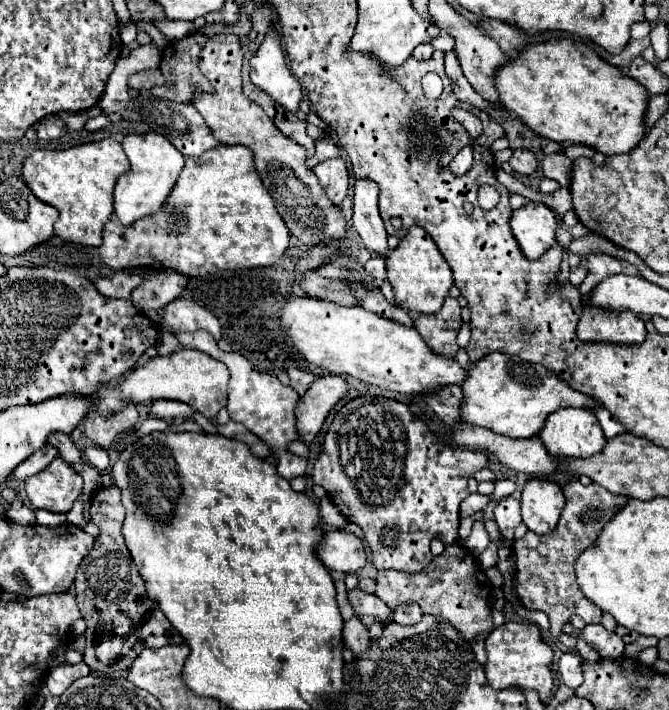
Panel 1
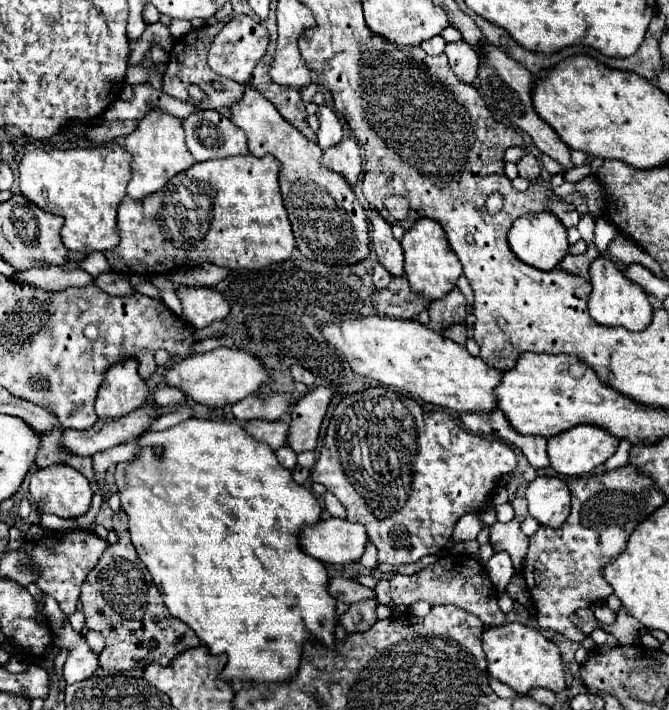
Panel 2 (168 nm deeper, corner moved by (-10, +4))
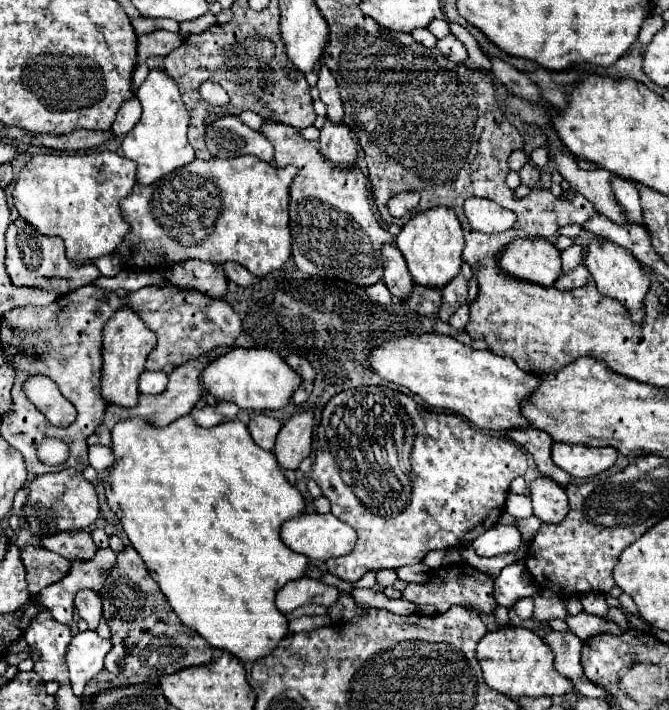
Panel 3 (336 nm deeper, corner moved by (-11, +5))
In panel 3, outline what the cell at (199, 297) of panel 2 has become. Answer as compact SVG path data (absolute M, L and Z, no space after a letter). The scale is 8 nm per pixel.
M198 259L174 263L168 281L176 283L180 289L196 289L212 297L224 297L228 285L228 279L220 265L204 263Z

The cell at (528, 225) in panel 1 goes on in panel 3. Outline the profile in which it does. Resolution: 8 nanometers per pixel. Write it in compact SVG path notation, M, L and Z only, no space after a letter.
M542 237L516 239L500 257L500 269L508 277L552 287L562 275L560 251Z

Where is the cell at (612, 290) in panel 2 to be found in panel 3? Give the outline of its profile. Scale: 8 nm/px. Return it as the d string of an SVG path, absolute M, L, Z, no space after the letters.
M592 239L584 251L584 265L594 277L596 287L602 295L616 297L618 301L622 301L622 305L630 311L636 323L644 319L644 295L648 293L650 279L644 273L642 265L636 261L636 257L628 249L612 243L610 239Z

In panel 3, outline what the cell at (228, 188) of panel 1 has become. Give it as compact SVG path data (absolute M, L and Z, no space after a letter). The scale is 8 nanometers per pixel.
M244 155L244 157L234 157L234 159L210 159L210 161L200 161L200 159L194 159L192 163L164 175L162 179L158 179L156 183L152 185L134 185L132 193L126 195L122 201L120 201L120 207L122 207L122 213L124 213L124 219L130 223L130 231L128 235L124 237L124 245L120 247L120 251L128 251L126 255L122 255L126 259L128 265L134 265L134 267L140 267L140 269L146 269L146 267L152 267L152 269L166 269L170 267L172 263L176 261L182 261L182 259L200 259L200 261L214 261L214 263L226 263L226 261L234 261L234 263L240 263L242 267L246 267L248 271L252 271L254 275L258 277L264 277L268 275L270 271L274 269L280 269L288 257L290 257L290 225L288 225L288 201L290 201L290 185L292 185L292 179L296 177L296 167L288 165L288 167L276 167L276 165L270 165L270 163L264 163L262 159L256 159L252 155Z

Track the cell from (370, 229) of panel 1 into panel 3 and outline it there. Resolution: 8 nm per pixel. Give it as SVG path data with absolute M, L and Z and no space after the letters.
M386 245L382 255L384 255L384 285L390 289L396 301L404 303L404 299L408 299L414 287L414 279L406 269L406 261L402 253L396 249L396 245L390 247Z

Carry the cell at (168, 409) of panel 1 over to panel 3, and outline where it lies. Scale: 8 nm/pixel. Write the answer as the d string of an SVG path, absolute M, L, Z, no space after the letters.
M144 371L138 379L138 391L146 395L158 395L166 389L168 375L164 371Z

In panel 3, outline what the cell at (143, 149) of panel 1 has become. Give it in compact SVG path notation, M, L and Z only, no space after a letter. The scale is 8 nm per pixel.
M152 69L144 79L144 83L138 87L136 97L142 103L142 119L122 139L122 151L124 157L138 163L138 183L150 185L160 177L164 177L166 173L194 161L194 149L186 137L190 127L190 115L188 109L184 107L178 85L164 71Z

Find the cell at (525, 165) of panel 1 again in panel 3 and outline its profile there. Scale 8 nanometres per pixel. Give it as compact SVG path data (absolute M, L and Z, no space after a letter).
M526 163L526 165L518 171L518 175L520 175L522 185L526 185L526 187L530 187L530 189L534 189L536 183L538 183L538 179L540 179L540 173L538 173L538 169L536 169L532 163Z

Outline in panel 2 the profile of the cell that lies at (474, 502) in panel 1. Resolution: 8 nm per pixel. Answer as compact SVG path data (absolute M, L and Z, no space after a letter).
M479 514L461 516L461 520L455 524L455 532L453 532L453 536L451 536L451 540L449 540L449 544L445 548L449 548L451 542L455 542L455 540L473 540L473 538L477 538L479 530L481 530Z

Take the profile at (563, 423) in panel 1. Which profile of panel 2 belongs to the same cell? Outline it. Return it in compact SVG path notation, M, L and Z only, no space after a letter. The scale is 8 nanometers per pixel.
M577 424L553 438L549 438L547 454L551 460L551 466L555 472L565 474L565 476L581 476L591 472L595 466L603 464L607 458L611 458L617 450L619 440L611 436L605 428L599 428L595 424Z

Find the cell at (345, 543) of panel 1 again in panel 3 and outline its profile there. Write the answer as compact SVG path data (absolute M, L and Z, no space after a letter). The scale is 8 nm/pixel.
M300 513L300 515L284 521L280 529L282 529L280 539L286 547L290 547L296 553L306 555L308 559L318 559L318 561L328 561L332 557L348 555L348 551L352 551L356 539L358 539L356 531L350 525L346 525L344 521L336 519L332 513L328 513L328 515Z

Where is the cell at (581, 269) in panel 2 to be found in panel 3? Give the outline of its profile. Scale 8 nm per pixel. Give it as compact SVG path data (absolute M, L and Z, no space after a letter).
M578 265L574 271L562 275L554 285L556 289L562 289L562 291L568 291L568 289L574 289L574 287L582 287L586 281L588 281L588 269L584 265Z

